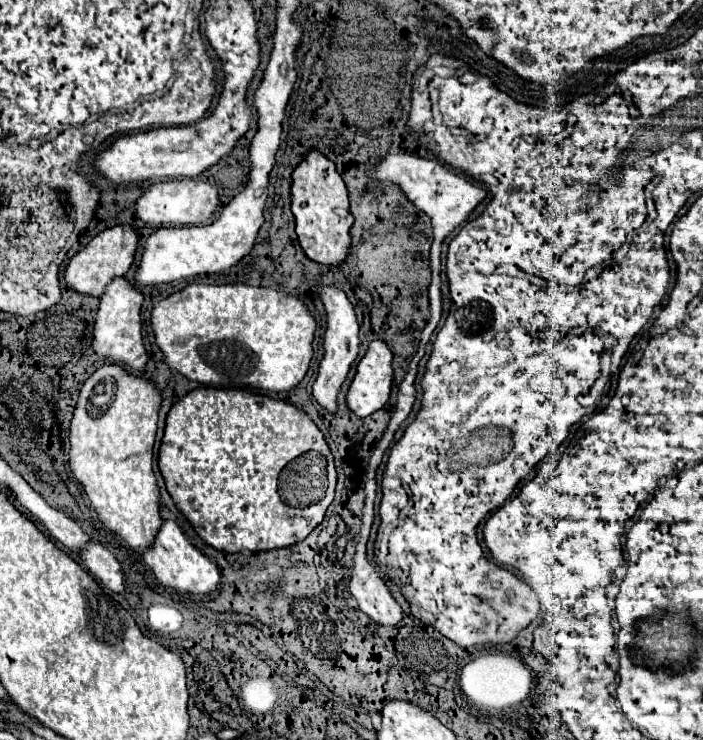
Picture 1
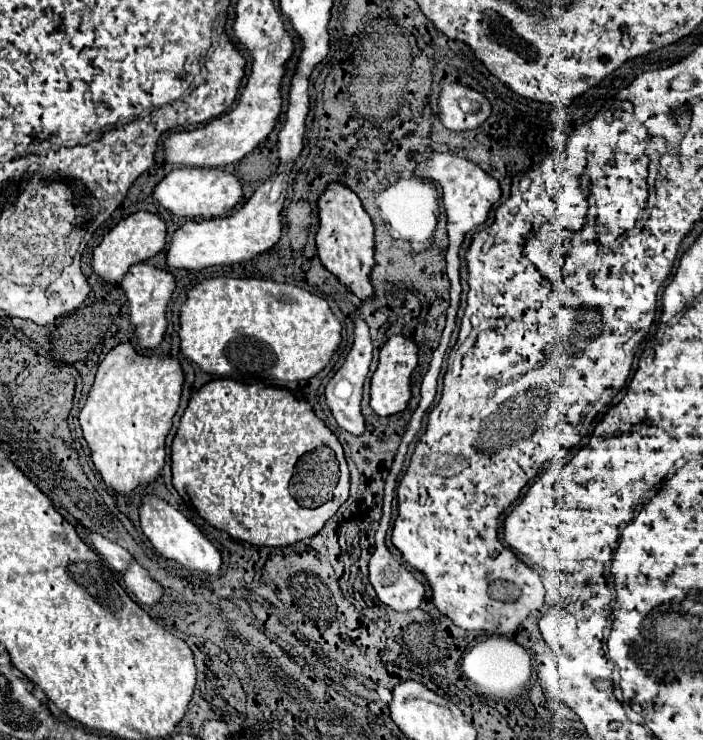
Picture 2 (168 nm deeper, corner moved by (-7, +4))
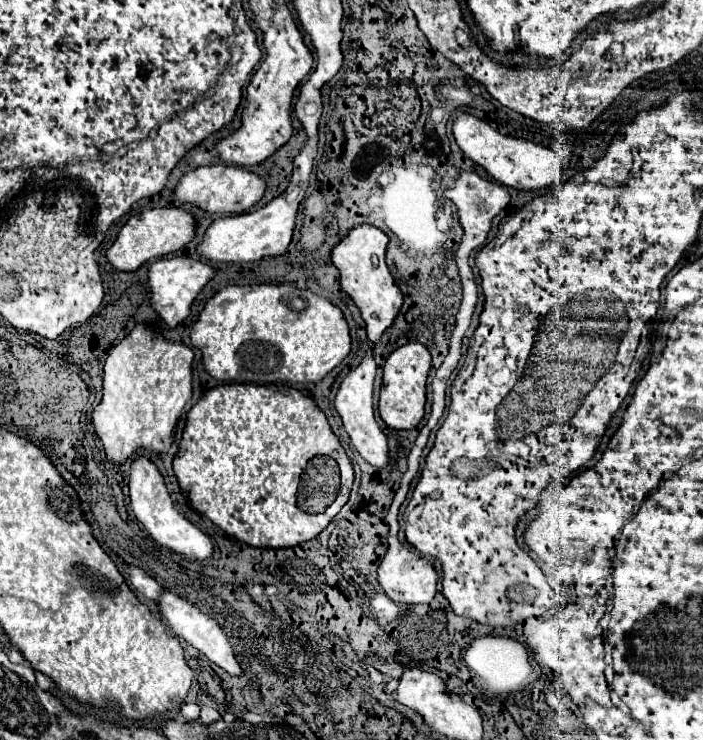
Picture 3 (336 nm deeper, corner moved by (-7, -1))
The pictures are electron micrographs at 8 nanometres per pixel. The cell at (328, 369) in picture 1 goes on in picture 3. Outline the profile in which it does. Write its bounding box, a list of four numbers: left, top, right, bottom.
[335,355,387,467]

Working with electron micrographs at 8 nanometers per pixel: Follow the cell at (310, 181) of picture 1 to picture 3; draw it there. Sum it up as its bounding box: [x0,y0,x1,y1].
[331,225,403,343]

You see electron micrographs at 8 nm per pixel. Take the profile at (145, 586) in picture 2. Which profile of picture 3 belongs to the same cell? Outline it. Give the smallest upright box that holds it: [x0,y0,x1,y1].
[157,591,241,675]

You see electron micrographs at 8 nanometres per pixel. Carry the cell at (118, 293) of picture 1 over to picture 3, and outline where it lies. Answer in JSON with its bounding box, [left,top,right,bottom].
[147,257,213,329]

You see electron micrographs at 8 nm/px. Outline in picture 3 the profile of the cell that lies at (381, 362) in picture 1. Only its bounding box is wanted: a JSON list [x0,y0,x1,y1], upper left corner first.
[379,343,431,429]

